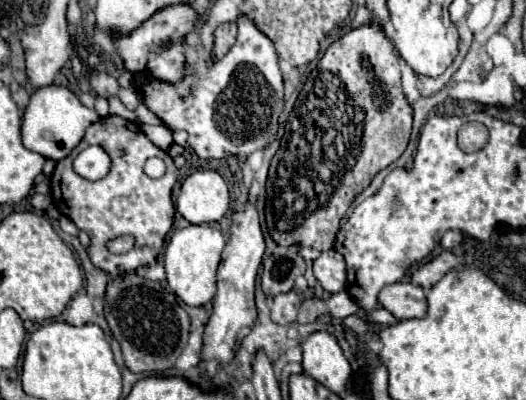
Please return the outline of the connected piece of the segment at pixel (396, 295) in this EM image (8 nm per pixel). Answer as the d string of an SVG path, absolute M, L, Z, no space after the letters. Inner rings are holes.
M392 283L380 291L382 305L398 319L422 319L428 313L424 289L416 283Z

